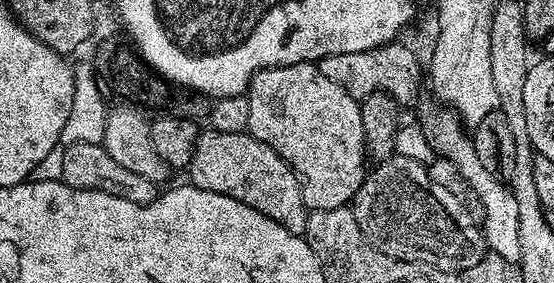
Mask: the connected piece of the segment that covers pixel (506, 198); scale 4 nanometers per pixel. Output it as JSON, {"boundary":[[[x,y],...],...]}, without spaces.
{"boundary":[[[443,108],[444,110],[436,110],[433,114],[428,114],[422,121],[422,129],[429,144],[432,145],[433,155],[445,158],[458,173],[464,177],[464,182],[470,189],[476,193],[476,198],[480,201],[480,206],[484,209],[484,222],[482,218],[482,229],[484,231],[484,241],[487,249],[493,254],[502,256],[506,260],[514,263],[520,261],[520,237],[518,236],[518,200],[512,195],[511,189],[501,179],[495,178],[490,172],[486,172],[486,168],[482,168],[482,160],[478,160],[478,152],[474,152],[474,144],[471,137],[466,136],[466,126],[459,114],[451,108]]]}

